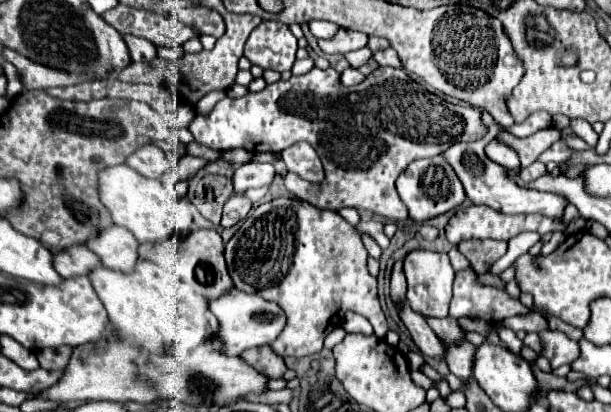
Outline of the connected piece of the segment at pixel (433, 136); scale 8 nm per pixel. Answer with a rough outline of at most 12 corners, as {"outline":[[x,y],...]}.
{"outline":[[312,68],[188,126],[214,150],[306,140],[318,208],[408,220],[394,182],[468,134],[406,70]]}

